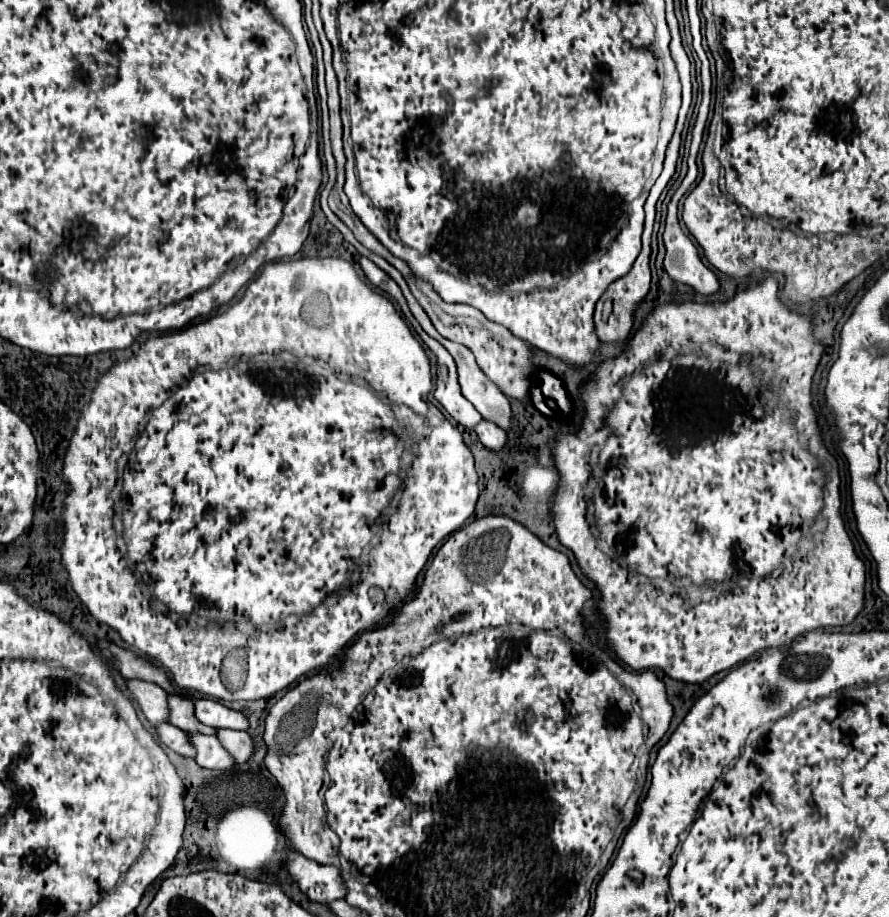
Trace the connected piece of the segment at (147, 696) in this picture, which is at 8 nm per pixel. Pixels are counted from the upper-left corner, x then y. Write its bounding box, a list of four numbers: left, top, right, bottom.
[128,679,168,725]

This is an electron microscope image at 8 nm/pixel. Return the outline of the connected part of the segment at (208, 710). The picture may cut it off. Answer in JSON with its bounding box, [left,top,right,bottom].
[194,699,250,731]

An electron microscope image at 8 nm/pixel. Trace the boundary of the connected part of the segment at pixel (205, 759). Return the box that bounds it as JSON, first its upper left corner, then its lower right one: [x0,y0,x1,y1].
[190,733,236,771]

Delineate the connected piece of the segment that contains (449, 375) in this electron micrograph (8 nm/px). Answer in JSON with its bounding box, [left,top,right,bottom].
[416,327,482,429]

